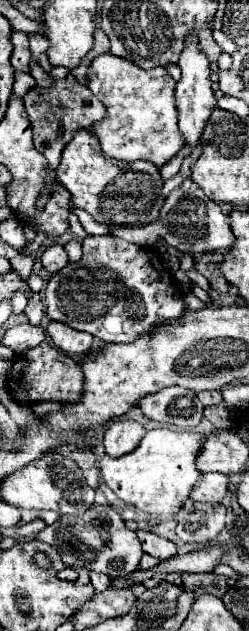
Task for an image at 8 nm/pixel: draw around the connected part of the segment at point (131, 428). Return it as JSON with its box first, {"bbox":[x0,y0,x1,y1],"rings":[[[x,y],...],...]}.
{"bbox":[104,419,146,457],"rings":[[[122,419],[110,425],[104,433],[104,449],[110,457],[122,457],[138,447],[146,429],[130,419]]]}

